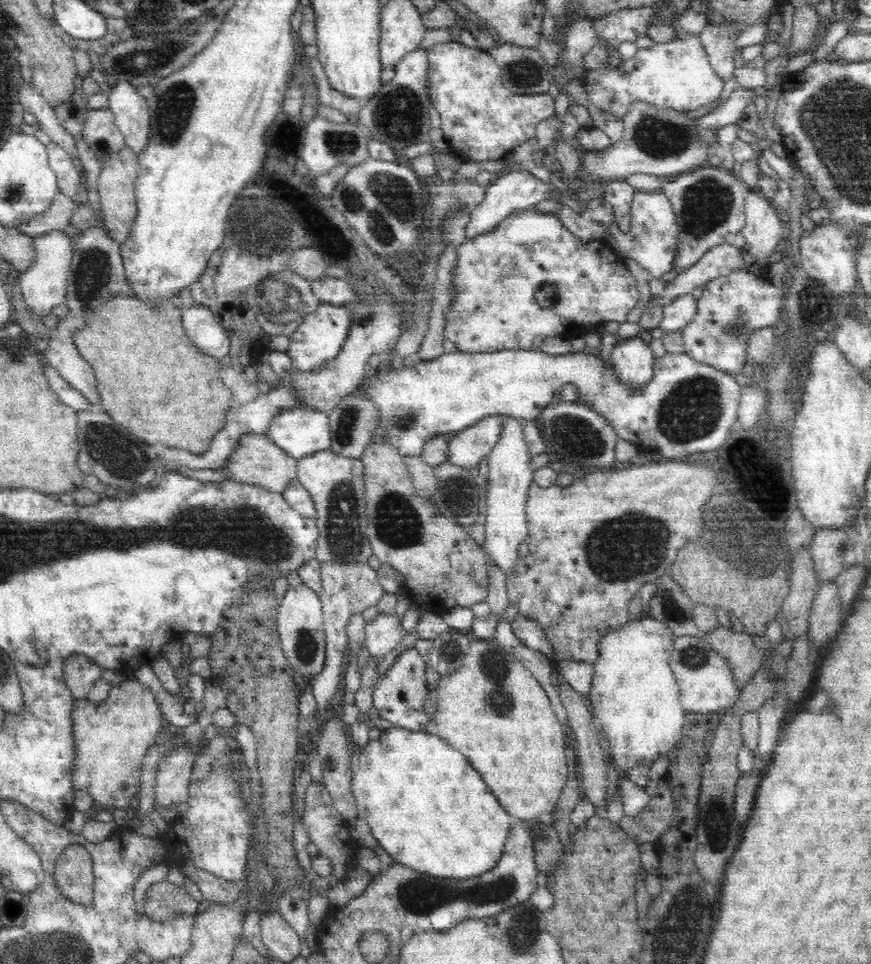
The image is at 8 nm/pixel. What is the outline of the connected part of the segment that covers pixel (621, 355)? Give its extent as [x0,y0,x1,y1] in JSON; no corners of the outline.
[612,336,654,383]

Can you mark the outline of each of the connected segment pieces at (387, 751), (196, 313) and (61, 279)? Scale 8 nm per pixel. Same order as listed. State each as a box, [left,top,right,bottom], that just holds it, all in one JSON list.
[[351,724,514,879],[181,301,229,360],[18,228,73,314]]

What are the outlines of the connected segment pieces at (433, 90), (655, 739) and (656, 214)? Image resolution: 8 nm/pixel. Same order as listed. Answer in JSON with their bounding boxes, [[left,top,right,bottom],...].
[[424,41,554,162],[589,610,687,770],[609,183,678,277]]

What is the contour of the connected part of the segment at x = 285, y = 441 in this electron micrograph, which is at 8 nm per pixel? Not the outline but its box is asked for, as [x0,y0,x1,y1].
[269,407,332,459]

